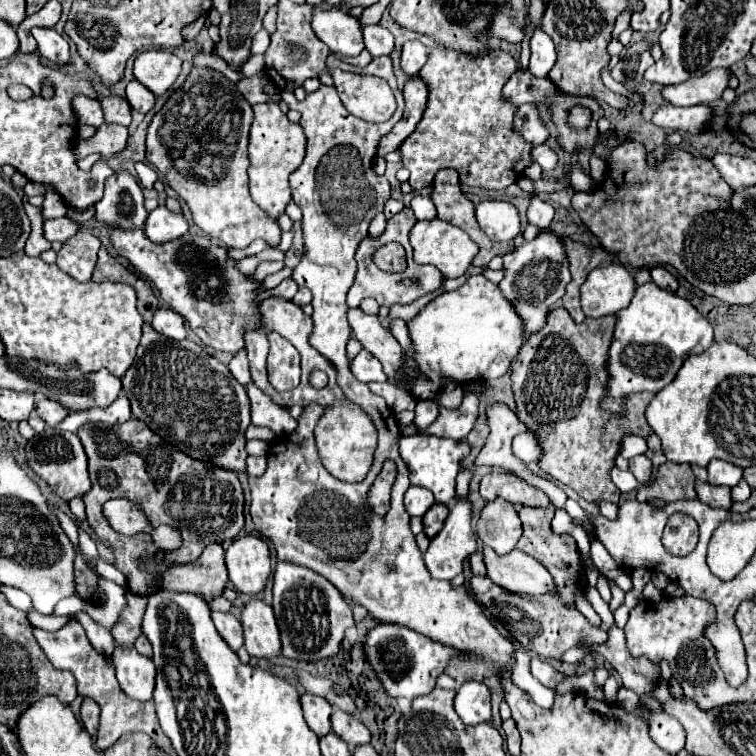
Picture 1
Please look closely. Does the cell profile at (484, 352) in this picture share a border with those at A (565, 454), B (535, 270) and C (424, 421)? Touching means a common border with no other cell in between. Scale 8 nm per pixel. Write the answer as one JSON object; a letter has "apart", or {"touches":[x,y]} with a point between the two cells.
{"A":{"touches":[516,356]},"B":{"touches":[514,311]},"C":{"touches":[424,400]}}

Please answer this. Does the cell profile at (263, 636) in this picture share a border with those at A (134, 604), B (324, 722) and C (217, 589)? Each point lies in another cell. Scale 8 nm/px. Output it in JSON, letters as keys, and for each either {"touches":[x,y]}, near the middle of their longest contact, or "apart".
{"A":"apart","B":"apart","C":"apart"}

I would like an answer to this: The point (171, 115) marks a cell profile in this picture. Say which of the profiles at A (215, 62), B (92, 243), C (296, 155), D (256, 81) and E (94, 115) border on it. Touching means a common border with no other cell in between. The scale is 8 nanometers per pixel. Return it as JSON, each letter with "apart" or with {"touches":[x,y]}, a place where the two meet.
{"A":{"touches":[216,70]},"B":"apart","C":{"touches":[248,169]},"D":{"touches":[242,94]},"E":"apart"}

